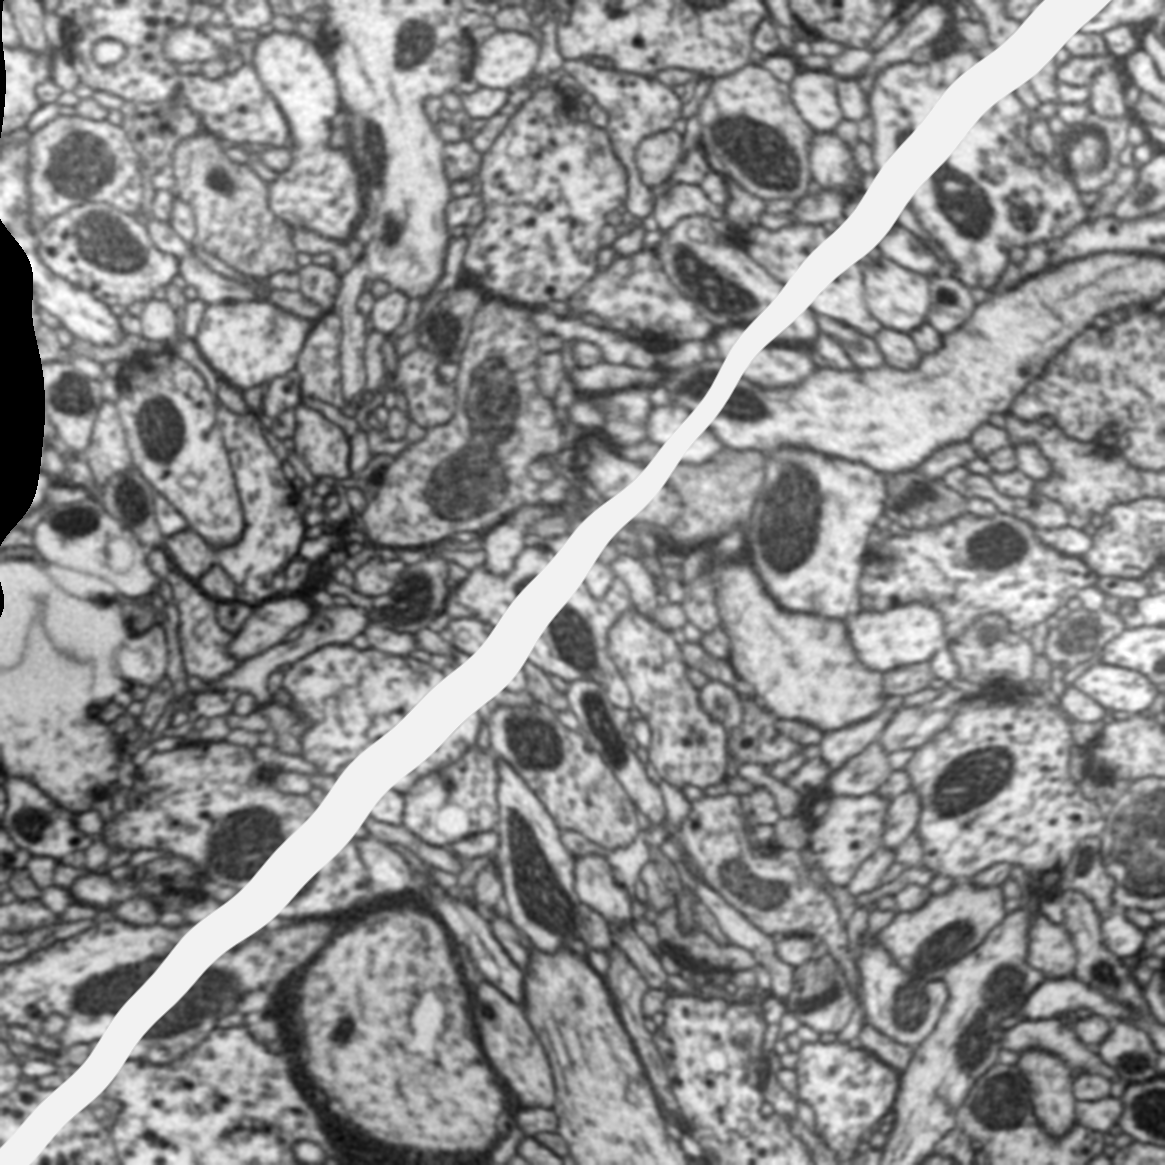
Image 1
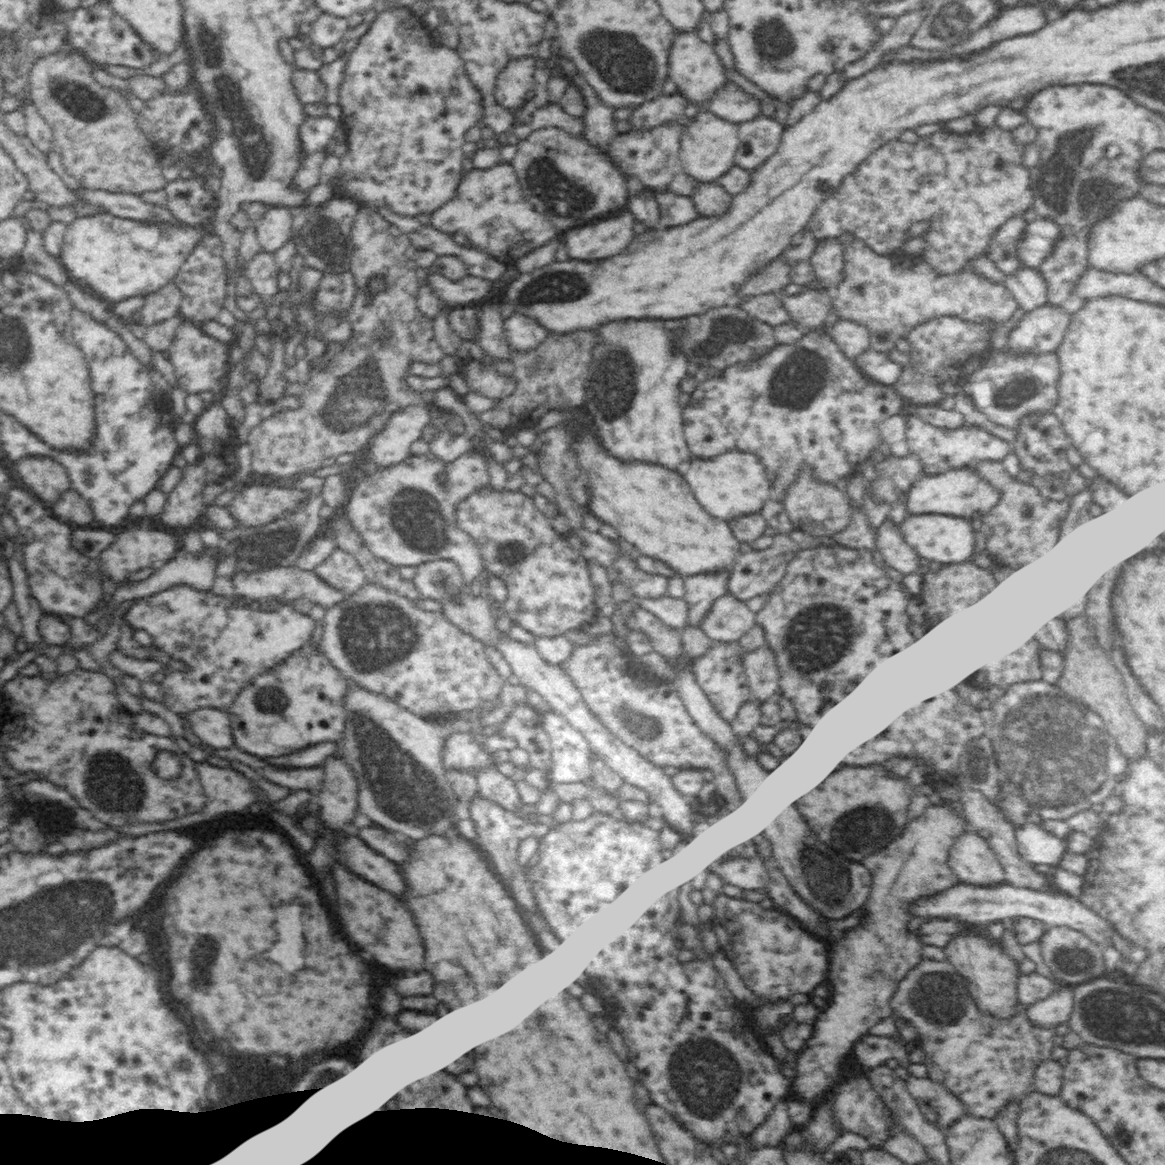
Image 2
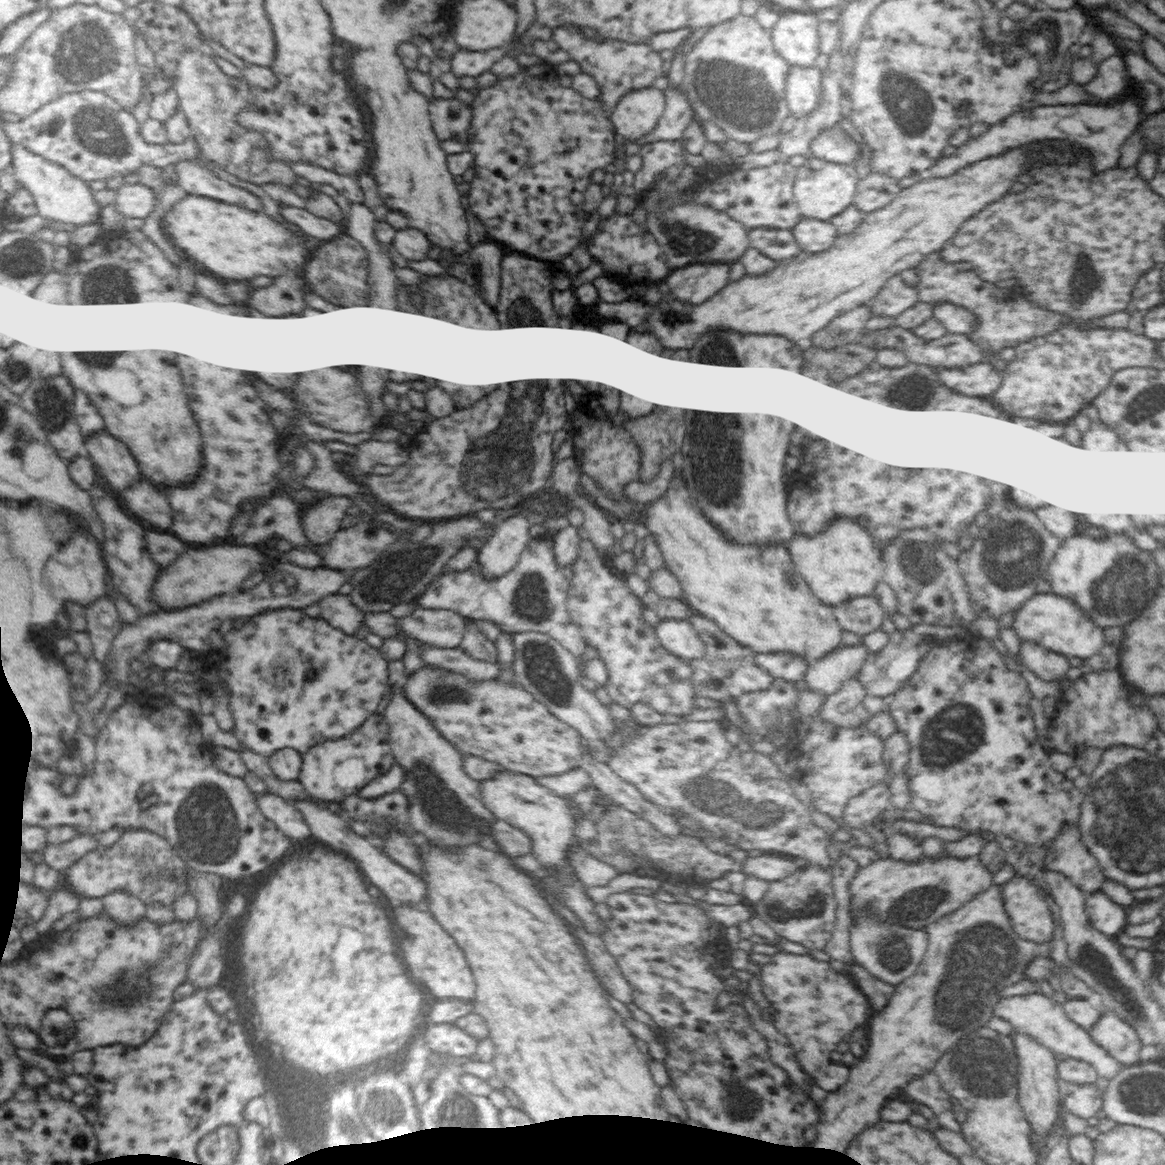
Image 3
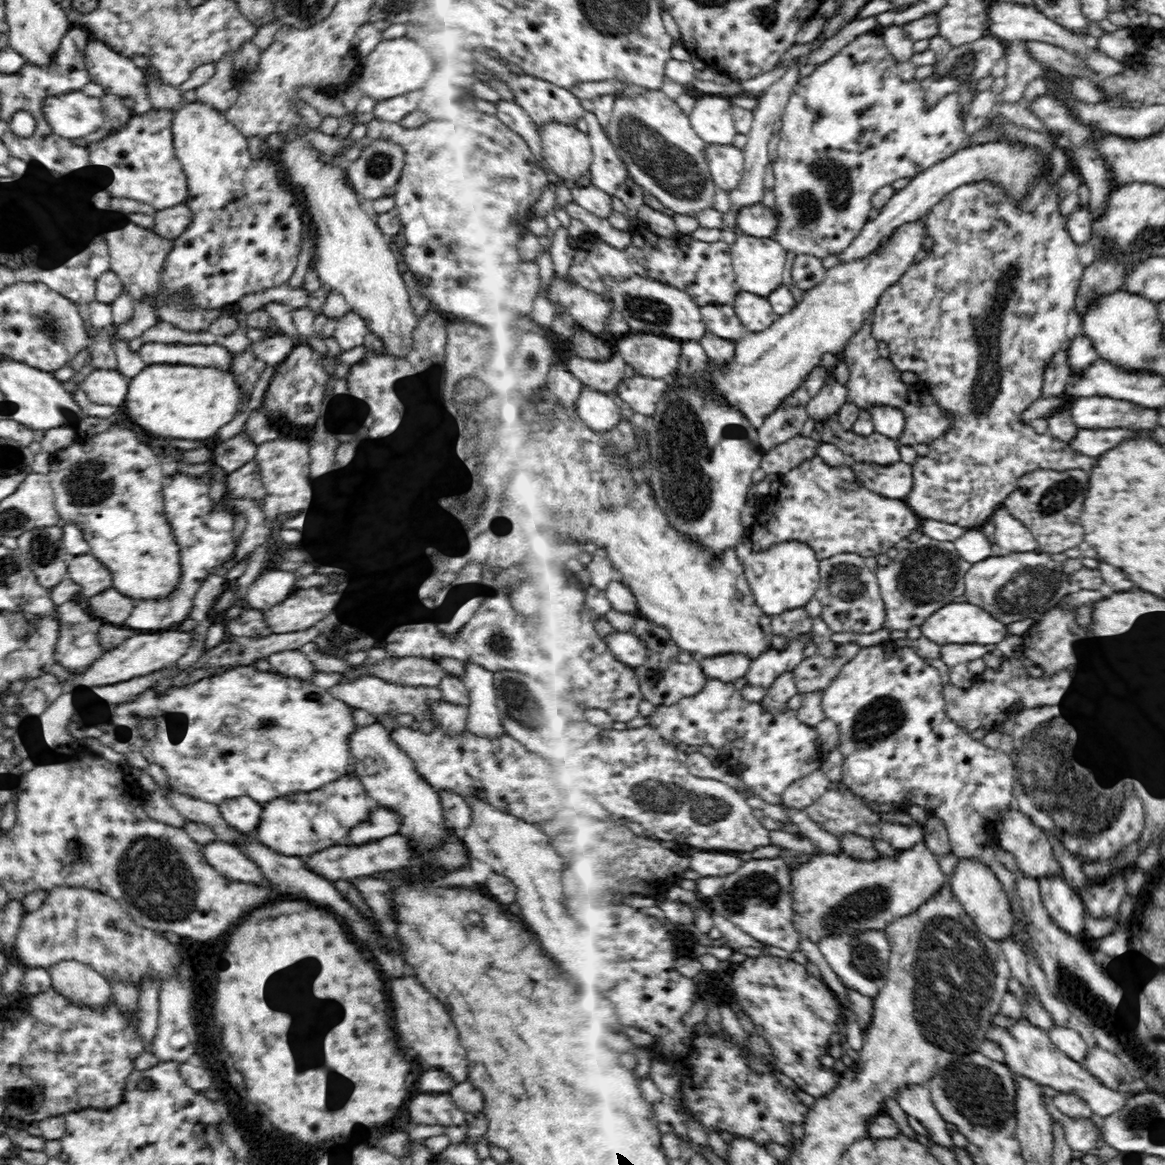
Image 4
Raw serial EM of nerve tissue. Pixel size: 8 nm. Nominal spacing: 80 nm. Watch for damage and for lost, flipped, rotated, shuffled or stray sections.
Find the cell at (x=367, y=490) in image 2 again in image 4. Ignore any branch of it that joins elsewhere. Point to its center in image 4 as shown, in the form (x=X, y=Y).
(x=497, y=638)

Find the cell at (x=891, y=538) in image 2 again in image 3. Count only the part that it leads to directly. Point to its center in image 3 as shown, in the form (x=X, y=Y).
(x=1039, y=660)

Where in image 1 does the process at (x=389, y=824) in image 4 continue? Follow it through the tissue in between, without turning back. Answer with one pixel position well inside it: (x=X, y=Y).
(x=475, y=846)

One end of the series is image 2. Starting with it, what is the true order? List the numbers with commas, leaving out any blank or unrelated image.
2, 1, 3, 4

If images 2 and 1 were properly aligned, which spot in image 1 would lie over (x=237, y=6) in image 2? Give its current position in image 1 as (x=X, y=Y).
(x=393, y=76)

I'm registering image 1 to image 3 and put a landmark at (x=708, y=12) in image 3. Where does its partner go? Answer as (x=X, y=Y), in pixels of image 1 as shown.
(x=721, y=60)

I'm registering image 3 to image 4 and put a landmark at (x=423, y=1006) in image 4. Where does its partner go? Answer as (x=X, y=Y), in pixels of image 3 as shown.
(x=434, y=944)

